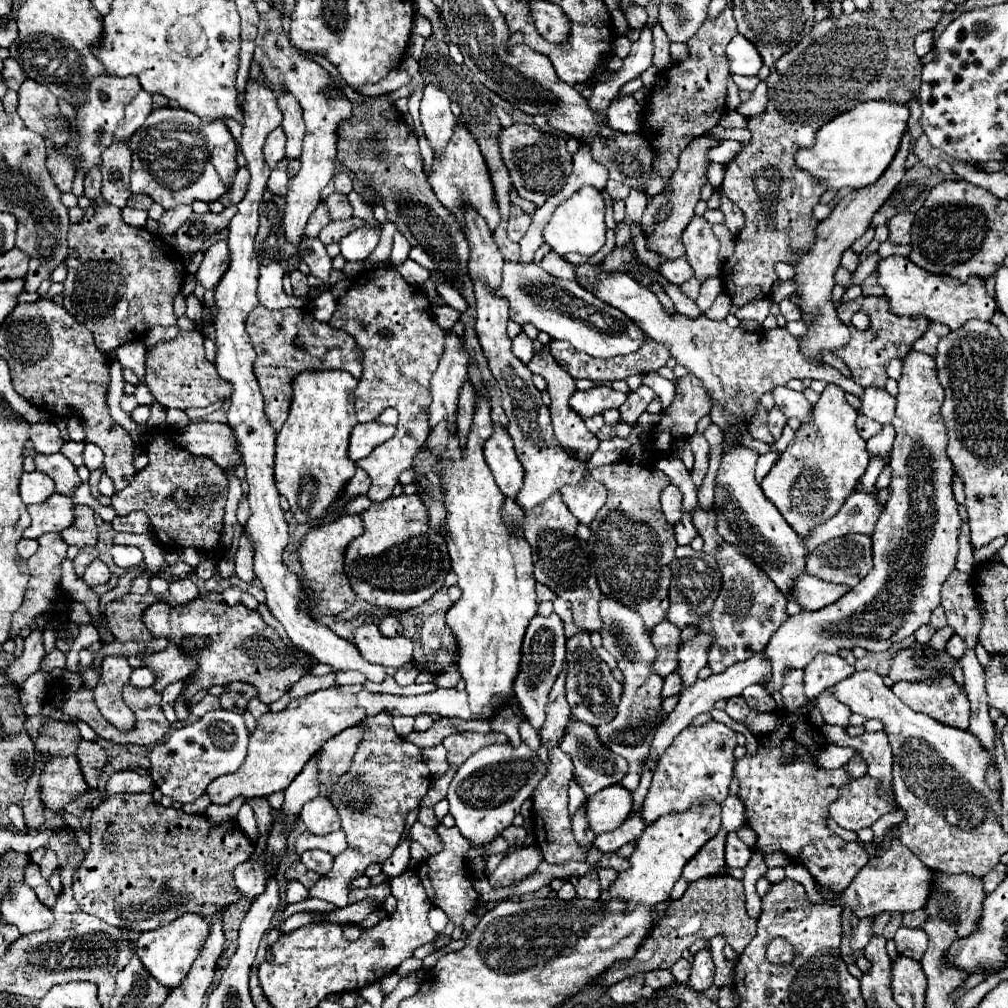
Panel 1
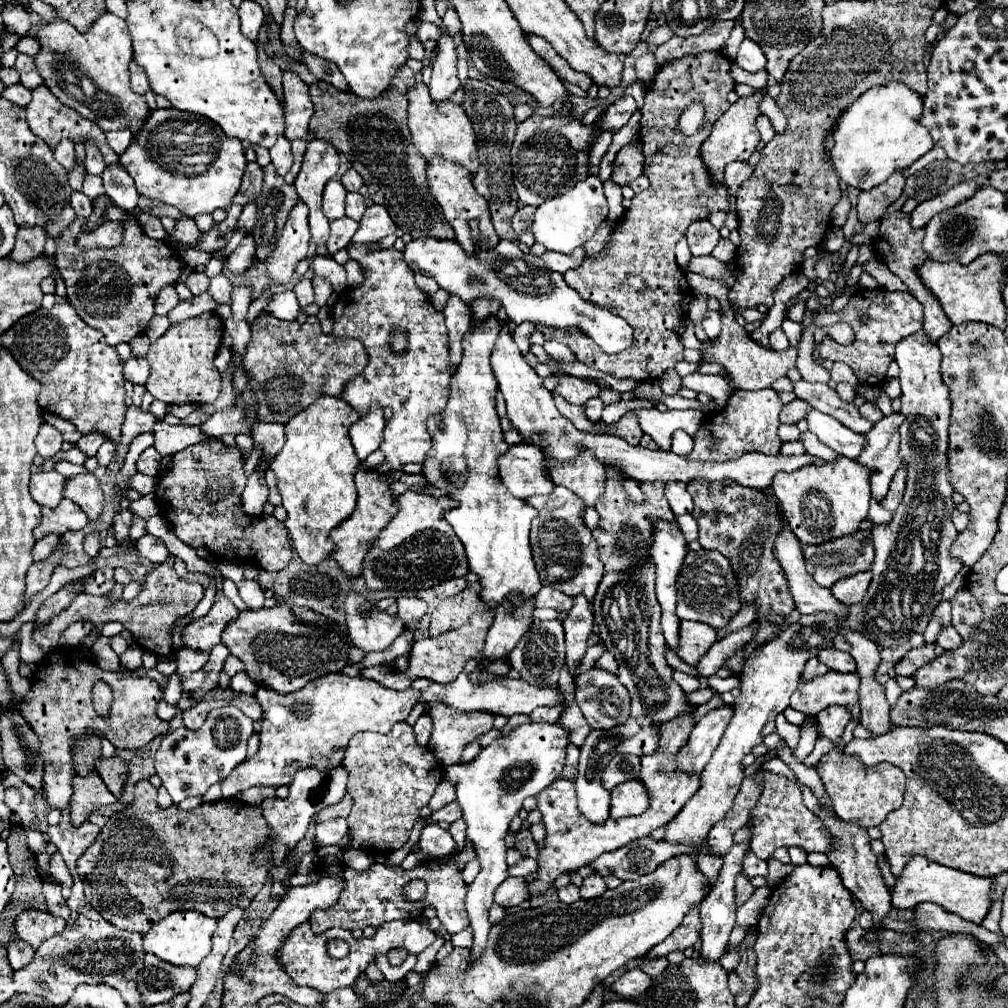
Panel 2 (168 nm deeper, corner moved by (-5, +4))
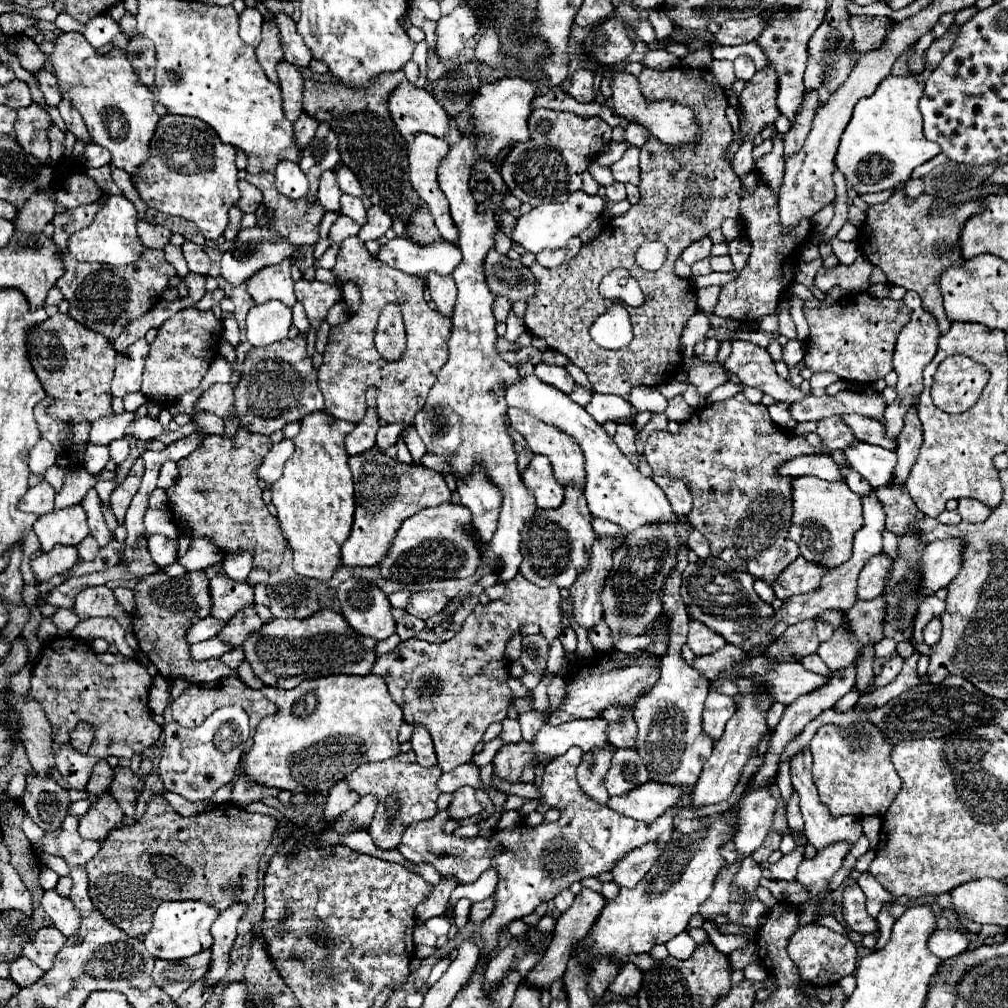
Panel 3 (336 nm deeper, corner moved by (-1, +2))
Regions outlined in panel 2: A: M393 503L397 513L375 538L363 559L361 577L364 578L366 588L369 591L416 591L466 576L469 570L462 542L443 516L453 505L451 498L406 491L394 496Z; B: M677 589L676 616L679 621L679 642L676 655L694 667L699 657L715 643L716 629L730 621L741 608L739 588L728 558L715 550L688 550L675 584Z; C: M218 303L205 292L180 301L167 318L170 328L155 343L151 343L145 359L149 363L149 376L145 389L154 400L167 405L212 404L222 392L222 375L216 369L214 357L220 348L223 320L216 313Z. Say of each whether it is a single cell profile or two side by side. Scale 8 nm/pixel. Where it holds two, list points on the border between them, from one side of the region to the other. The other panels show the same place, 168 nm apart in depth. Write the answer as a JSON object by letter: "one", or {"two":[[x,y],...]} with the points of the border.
{"A":"one","B":{"two":[[681,620],[696,620],[709,625],[715,630]]},"C":{"two":[[213,312],[202,312],[178,324],[171,325]]}}

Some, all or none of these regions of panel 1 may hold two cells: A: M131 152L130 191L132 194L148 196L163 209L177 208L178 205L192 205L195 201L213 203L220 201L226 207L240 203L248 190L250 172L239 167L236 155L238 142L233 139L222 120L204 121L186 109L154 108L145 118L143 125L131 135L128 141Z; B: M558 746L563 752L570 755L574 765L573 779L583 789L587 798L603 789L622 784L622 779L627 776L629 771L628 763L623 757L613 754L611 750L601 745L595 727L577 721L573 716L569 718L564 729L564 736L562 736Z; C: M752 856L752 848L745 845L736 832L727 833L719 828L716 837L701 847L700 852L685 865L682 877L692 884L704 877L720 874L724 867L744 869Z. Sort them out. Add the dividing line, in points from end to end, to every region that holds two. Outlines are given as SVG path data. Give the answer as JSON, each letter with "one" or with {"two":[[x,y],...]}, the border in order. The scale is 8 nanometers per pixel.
{"A":{"two":[[240,168],[236,171],[228,190],[221,199]]},"B":"one","C":{"two":[[728,833],[725,838],[723,852],[726,865]]}}

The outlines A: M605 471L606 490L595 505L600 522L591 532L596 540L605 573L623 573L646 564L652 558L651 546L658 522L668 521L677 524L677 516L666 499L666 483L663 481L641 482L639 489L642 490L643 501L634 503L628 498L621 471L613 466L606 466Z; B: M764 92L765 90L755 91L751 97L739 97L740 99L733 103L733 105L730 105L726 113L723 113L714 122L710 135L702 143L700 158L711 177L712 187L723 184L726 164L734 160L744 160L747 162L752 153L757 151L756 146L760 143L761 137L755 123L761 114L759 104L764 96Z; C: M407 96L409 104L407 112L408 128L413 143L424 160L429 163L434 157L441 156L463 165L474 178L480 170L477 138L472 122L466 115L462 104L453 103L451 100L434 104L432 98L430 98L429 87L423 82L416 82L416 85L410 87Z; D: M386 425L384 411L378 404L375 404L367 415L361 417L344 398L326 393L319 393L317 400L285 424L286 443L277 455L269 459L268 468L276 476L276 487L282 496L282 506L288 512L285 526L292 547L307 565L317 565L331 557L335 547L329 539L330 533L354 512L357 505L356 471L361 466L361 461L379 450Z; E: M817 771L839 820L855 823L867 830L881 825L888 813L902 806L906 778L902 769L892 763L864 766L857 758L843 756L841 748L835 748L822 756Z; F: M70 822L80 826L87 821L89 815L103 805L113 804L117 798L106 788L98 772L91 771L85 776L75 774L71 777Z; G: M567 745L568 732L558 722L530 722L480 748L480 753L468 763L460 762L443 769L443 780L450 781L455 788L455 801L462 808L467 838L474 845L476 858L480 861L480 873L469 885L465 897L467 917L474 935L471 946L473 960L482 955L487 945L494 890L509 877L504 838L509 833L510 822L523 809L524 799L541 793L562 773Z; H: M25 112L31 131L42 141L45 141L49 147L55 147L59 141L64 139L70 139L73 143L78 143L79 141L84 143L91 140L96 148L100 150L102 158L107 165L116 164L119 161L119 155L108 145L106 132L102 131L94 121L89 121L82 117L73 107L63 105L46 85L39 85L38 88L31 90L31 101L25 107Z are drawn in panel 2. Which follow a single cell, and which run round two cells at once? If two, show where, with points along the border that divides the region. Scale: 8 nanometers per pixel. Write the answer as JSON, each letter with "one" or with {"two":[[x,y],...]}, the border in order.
{"A":"one","B":"one","C":"one","D":{"two":[[360,416],[348,429],[350,442],[355,455],[360,461]]},"E":"one","F":"one","G":"one","H":"one"}

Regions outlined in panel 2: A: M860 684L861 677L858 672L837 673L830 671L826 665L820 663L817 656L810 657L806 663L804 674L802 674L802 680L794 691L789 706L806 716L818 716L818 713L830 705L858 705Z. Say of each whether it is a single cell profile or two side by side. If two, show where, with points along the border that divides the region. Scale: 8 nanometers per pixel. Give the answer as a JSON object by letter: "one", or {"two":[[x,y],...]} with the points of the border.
{"A":{"two":[[829,670],[812,680],[805,683],[801,682]]}}

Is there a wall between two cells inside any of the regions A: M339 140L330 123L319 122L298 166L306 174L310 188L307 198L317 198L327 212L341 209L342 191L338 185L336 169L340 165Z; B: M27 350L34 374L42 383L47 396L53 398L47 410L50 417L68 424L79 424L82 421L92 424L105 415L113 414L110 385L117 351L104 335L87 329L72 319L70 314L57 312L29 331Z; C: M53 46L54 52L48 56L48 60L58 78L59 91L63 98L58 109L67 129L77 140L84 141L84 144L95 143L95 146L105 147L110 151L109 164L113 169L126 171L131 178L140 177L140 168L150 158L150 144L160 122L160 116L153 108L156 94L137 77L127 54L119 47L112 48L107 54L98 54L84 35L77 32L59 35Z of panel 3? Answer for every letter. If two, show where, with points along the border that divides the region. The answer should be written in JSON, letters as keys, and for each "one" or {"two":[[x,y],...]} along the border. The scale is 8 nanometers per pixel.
{"A":{"two":[[335,169],[326,170],[319,177],[316,191],[317,197]]},"B":"one","C":{"two":[[63,98],[66,97],[81,116],[91,142]]}}

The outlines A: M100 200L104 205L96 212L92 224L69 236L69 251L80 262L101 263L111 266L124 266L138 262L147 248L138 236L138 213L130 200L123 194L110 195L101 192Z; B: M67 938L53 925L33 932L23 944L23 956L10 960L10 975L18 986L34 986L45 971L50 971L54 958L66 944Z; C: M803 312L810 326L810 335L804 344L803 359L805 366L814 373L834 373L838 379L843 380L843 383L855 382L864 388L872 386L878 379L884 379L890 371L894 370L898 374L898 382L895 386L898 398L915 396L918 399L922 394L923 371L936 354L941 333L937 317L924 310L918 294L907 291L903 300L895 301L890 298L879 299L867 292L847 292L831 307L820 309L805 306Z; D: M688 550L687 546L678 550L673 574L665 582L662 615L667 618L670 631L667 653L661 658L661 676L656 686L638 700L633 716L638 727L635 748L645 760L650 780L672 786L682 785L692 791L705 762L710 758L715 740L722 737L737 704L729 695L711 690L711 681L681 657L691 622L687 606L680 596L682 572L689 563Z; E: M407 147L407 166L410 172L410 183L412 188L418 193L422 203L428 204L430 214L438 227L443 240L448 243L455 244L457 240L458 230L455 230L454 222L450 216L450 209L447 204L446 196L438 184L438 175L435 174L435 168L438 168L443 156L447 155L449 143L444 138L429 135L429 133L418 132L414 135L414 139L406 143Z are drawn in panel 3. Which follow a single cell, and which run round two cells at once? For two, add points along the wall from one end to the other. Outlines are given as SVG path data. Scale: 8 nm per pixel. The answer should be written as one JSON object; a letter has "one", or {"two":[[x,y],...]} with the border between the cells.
{"A":"one","B":{"two":[[22,956],[37,964],[44,971]]},"C":{"two":[[903,300],[911,309],[911,314],[909,321],[897,334],[892,353],[894,369]]},"D":{"two":[[710,689],[707,692],[702,710],[702,727],[714,740]]},"E":"one"}

